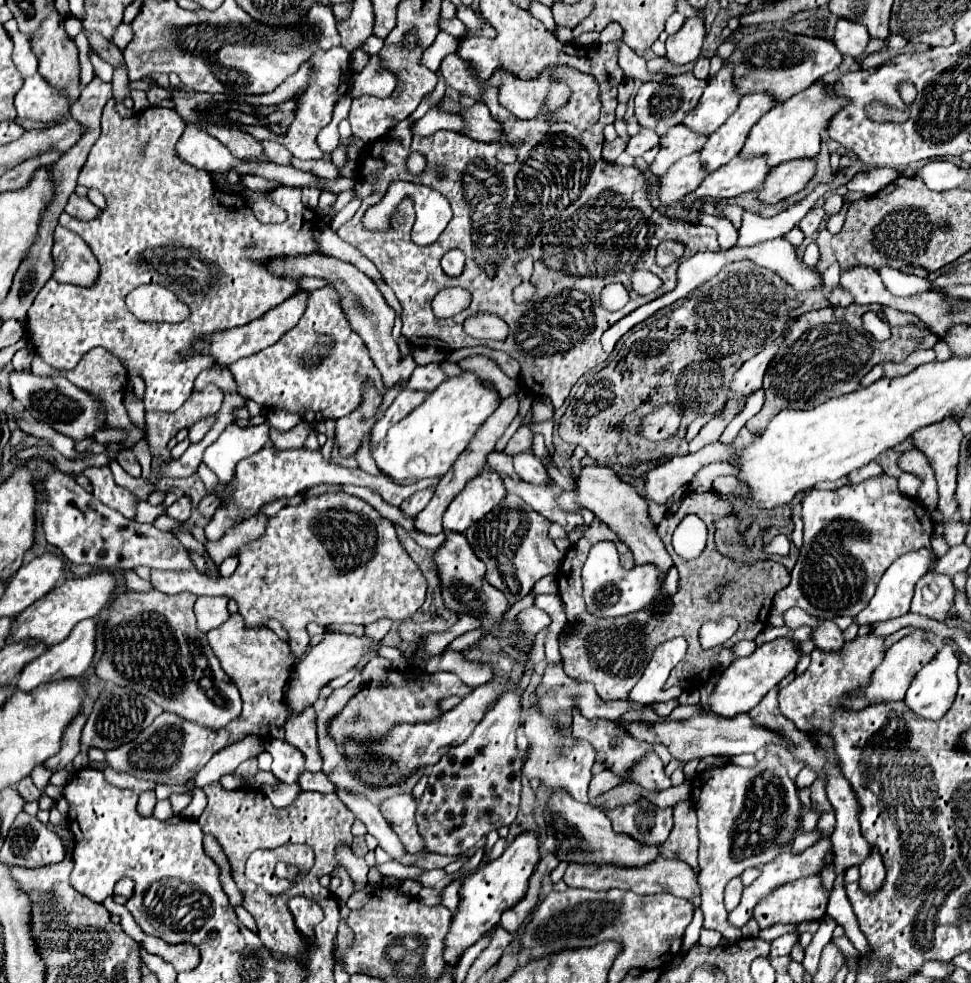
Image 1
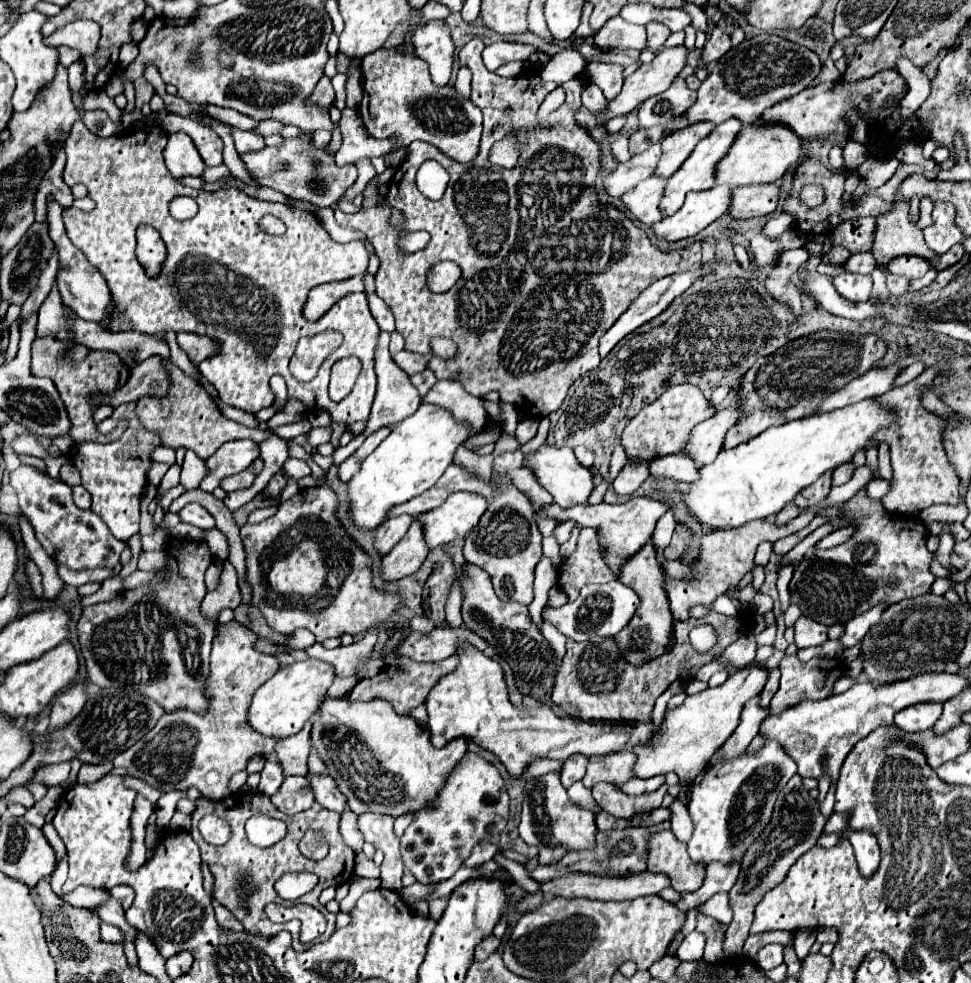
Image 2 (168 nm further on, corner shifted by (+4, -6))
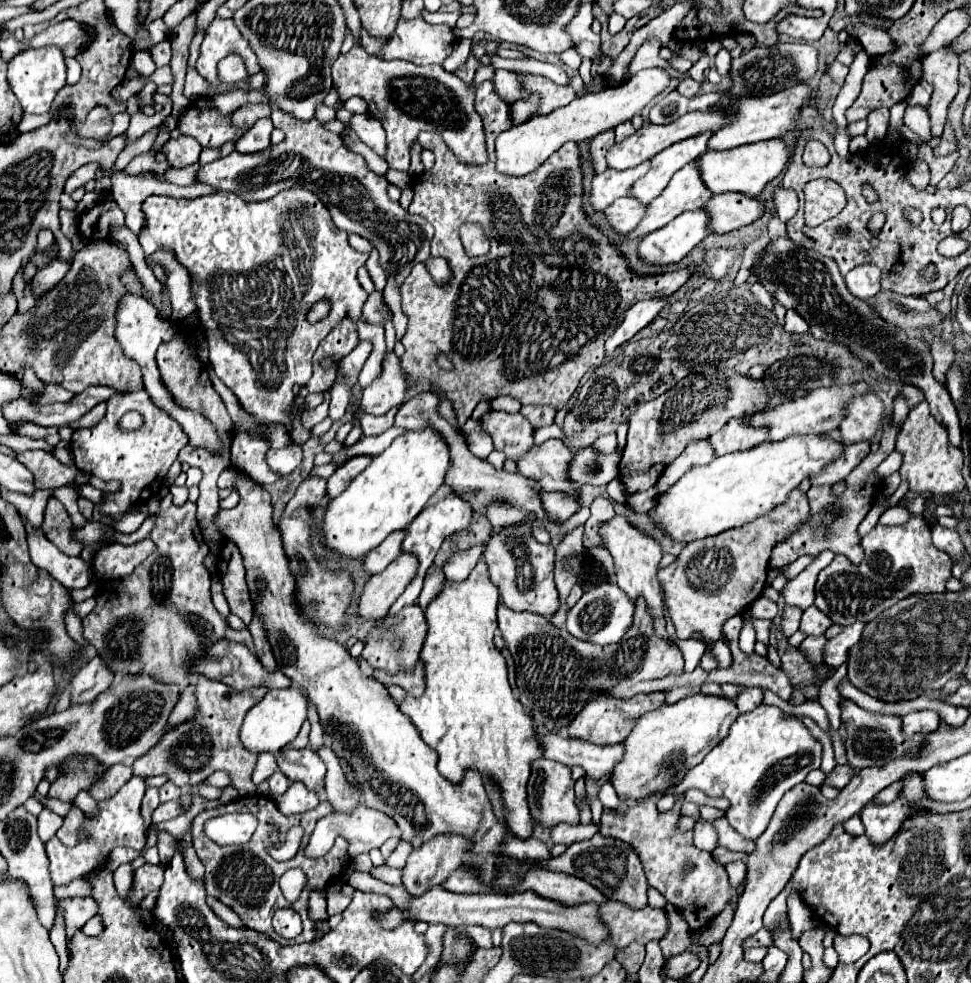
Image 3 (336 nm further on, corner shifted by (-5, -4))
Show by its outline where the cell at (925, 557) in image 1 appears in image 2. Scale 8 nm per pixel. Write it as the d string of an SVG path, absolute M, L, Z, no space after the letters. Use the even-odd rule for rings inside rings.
M875 606L875 608L871 608L869 612L863 612L861 616L855 616L853 620L849 620L849 622L845 624L845 632L843 632L841 638L839 638L841 646L843 646L843 648L851 648L851 646L855 646L857 642L861 642L863 636L869 632L871 624L877 624L877 622L879 622L879 616L883 614L883 610L885 610L885 606Z

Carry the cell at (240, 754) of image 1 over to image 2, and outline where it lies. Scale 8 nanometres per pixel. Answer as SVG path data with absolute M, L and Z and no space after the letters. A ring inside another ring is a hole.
M167 792L155 806L155 816L157 816L157 828L167 828L169 820L175 812L175 804L183 798L183 792Z

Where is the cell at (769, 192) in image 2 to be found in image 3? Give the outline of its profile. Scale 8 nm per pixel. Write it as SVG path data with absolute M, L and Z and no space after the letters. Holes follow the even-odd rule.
M746 194L712 196L704 208L710 214L710 228L716 234L748 226L766 212L766 204L760 198L746 198Z

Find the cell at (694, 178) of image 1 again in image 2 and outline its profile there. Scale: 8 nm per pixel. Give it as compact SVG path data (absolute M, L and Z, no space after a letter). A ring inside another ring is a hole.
M651 176L643 182L639 182L631 192L625 192L621 196L625 208L643 224L655 224L661 220L659 212L659 196L663 194L663 182L665 178Z

